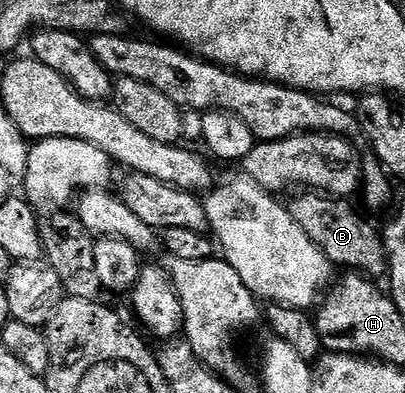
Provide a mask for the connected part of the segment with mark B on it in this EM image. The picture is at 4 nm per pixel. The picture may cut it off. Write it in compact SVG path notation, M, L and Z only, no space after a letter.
M299 193L289 210L293 221L305 229L309 241L325 253L325 257L336 268L346 269L351 273L362 273L368 277L379 277L379 274L388 270L387 246L383 243L380 228L366 223L350 206L346 199L333 199L322 193Z

